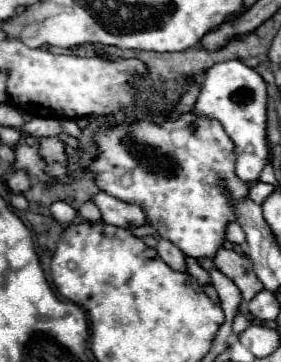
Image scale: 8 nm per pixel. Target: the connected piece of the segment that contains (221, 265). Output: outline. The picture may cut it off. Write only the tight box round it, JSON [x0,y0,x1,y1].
[213,249,263,303]

